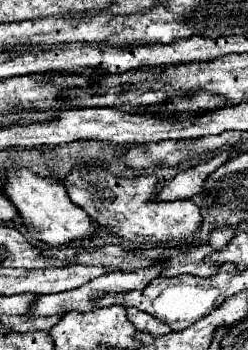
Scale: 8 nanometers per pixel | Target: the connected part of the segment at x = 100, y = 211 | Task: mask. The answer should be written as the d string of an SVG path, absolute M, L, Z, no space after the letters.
M79 163L73 167L71 175L63 181L67 193L75 205L79 205L87 215L103 229L135 243L135 245L161 245L167 241L187 241L195 243L201 231L199 207L193 201L157 201L157 179L155 177L133 177L119 179L101 167Z

